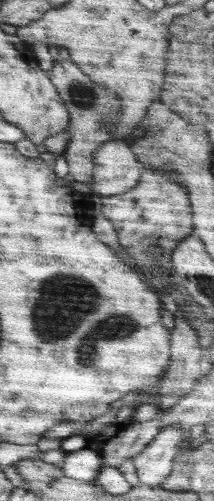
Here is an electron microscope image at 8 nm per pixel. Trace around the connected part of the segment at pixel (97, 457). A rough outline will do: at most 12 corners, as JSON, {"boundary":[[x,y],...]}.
{"boundary":[[85,446],[65,452],[69,478],[95,482],[102,455]]}

